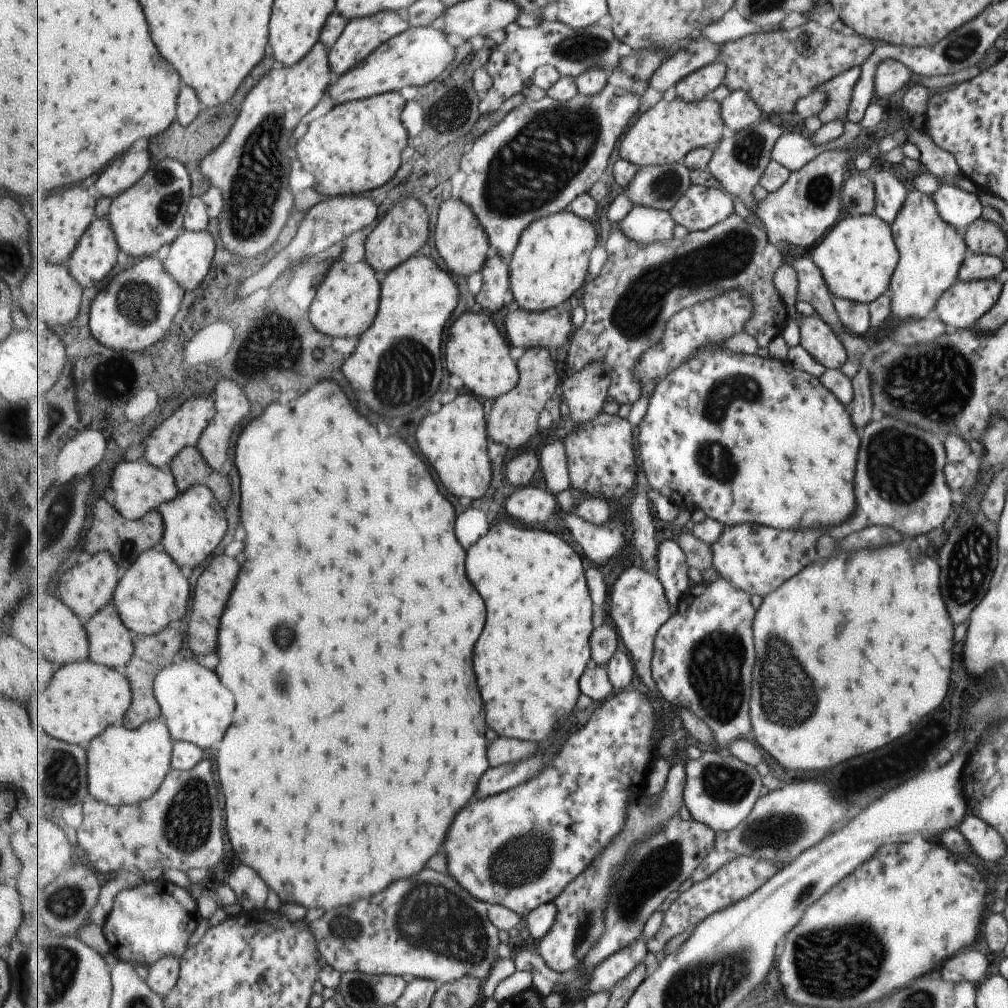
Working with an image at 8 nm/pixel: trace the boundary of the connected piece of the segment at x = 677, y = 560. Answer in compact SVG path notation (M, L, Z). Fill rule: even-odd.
M676 538L665 539L659 544L658 566L656 572L658 577L662 579L662 585L666 587L666 595L673 610L679 606L682 596L691 589L690 579L689 576L687 576L689 567L685 551L681 548L681 545Z

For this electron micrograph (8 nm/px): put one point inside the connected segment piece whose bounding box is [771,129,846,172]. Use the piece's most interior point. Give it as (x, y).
(792, 150)

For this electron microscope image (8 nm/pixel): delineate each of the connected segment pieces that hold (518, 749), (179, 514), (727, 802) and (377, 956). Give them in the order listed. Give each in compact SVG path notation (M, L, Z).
M497 738L489 746L489 762L491 767L517 764L539 752L539 746L533 741L521 739Z
M193 485L185 492L180 492L177 498L170 500L158 508L164 518L164 535L159 546L167 551L178 562L179 566L195 568L203 564L209 554L217 550L227 534L227 516L217 497L206 485Z
M703 749L698 759L686 762L684 798L691 818L710 826L716 832L730 831L745 820L761 796L763 777L755 766L743 762L727 751Z
M425 868L425 870L419 874L419 888L417 888L417 876L415 876L415 878L407 878L407 880L399 880L399 882L395 880L393 886L389 886L389 890L383 890L383 892L379 892L379 894L375 894L375 896L359 898L359 900L355 900L355 902L349 906L349 910L347 910L347 906L341 906L341 908L337 908L337 910L333 910L333 912L327 912L325 916L319 917L310 923L310 927L312 928L312 933L315 935L320 956L326 960L327 965L331 965L342 973L359 971L367 973L368 975L399 975L408 979L421 977L436 980L439 984L442 982L453 982L464 976L473 975L482 982L485 982L487 976L489 976L491 966L493 966L495 960L498 959L497 946L499 946L499 929L489 918L489 908L489 904L479 900L475 895L465 890L454 878L451 878L449 874L443 874L443 872Z

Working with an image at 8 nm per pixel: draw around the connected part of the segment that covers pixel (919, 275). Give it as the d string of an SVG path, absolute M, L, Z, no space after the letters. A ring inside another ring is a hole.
M916 189L907 191L899 212L890 224L893 242L898 250L899 260L889 281L888 294L890 295L890 315L899 320L923 318L933 310L935 301L956 280L957 271L964 259L967 248L961 233L950 224L947 224L938 213L934 200Z

